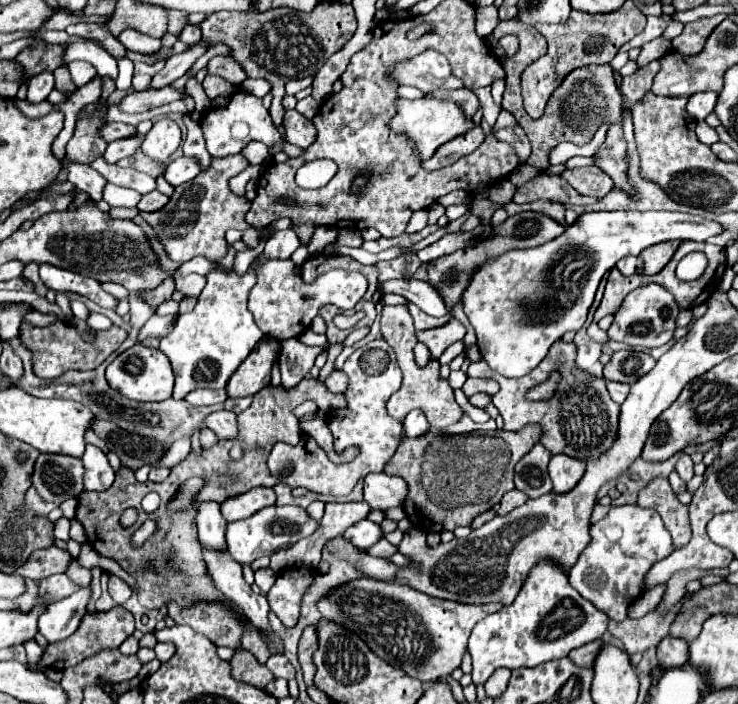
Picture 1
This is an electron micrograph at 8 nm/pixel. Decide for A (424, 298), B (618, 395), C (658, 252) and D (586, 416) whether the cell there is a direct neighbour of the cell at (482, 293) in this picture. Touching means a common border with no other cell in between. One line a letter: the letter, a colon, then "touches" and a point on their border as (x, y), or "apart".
A: apart
B: apart
C: touches (658, 243)
D: touches (525, 374)

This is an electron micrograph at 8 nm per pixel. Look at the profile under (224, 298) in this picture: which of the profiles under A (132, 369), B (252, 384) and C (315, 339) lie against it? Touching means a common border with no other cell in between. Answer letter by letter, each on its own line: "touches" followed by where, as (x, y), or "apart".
A: touches (171, 369)
B: touches (242, 362)
C: apart

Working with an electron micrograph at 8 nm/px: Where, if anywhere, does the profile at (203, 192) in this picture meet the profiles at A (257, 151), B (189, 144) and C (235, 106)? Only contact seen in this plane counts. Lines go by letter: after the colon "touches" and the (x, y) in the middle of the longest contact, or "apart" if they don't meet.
A: touches (244, 158)
B: touches (207, 164)
C: touches (225, 156)

